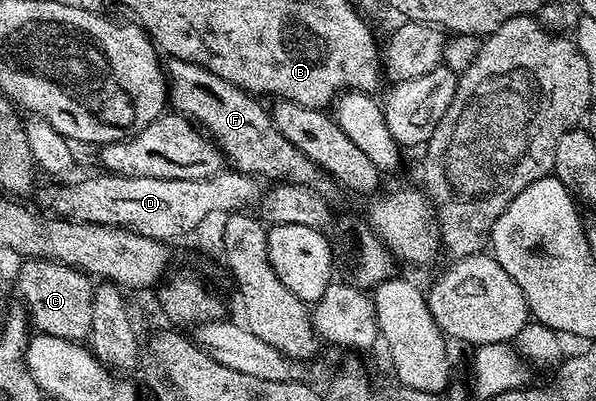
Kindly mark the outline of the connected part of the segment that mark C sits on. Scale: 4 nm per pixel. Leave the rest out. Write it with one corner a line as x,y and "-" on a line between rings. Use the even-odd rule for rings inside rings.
23,258
18,267
18,291
29,322
41,334
82,341
90,334
95,284
77,267
55,259

